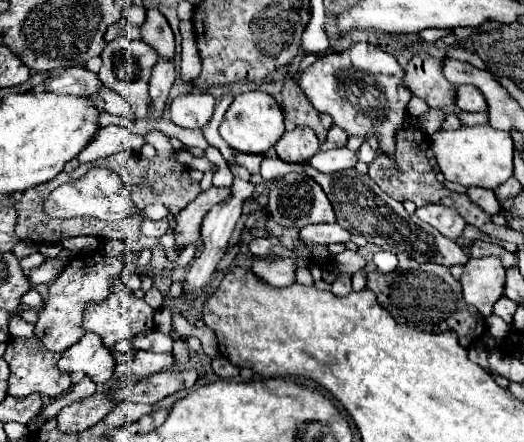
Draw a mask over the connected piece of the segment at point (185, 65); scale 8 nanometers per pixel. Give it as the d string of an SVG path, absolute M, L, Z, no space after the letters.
M180 21L180 33L182 33L182 63L180 63L182 69L180 69L180 75L182 75L182 81L190 83L200 73L200 57L198 57L198 49L196 49L192 23Z

